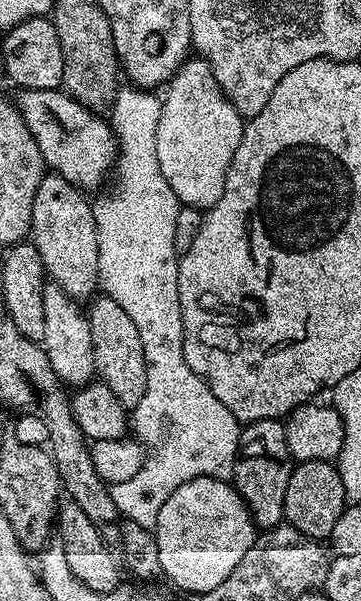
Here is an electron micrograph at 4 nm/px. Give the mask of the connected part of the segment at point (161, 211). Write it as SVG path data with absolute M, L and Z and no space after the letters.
M120 87L109 113L111 131L115 134L117 145L113 179L110 181L111 193L99 201L96 199L93 204L99 251L99 288L102 295L113 298L113 302L117 302L117 306L121 306L121 310L133 318L133 326L137 326L137 334L141 334L145 354L145 394L141 394L141 402L137 402L129 416L134 435L142 444L145 455L137 474L121 485L121 504L126 519L148 526L155 525L157 514L161 514L161 506L165 506L165 498L169 498L177 486L202 476L230 481L241 431L239 420L229 414L229 409L215 397L210 386L196 372L189 370L189 362L185 362L183 319L177 294L177 270L181 253L174 248L177 214L181 205L177 194L173 194L173 186L165 182L165 174L161 174L161 165L157 163L157 122L161 118L163 101L155 95L154 91L146 88Z

